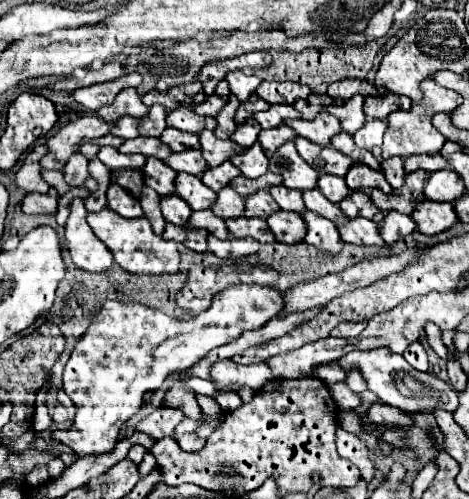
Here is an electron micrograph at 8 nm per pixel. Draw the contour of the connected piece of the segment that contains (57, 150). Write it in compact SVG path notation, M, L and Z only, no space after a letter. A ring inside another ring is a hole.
M86 115L68 123L64 129L60 129L54 137L48 139L46 145L50 151L42 157L40 165L44 169L64 169L70 155L76 153L82 143L108 135L112 127L112 121L108 123L98 115Z

